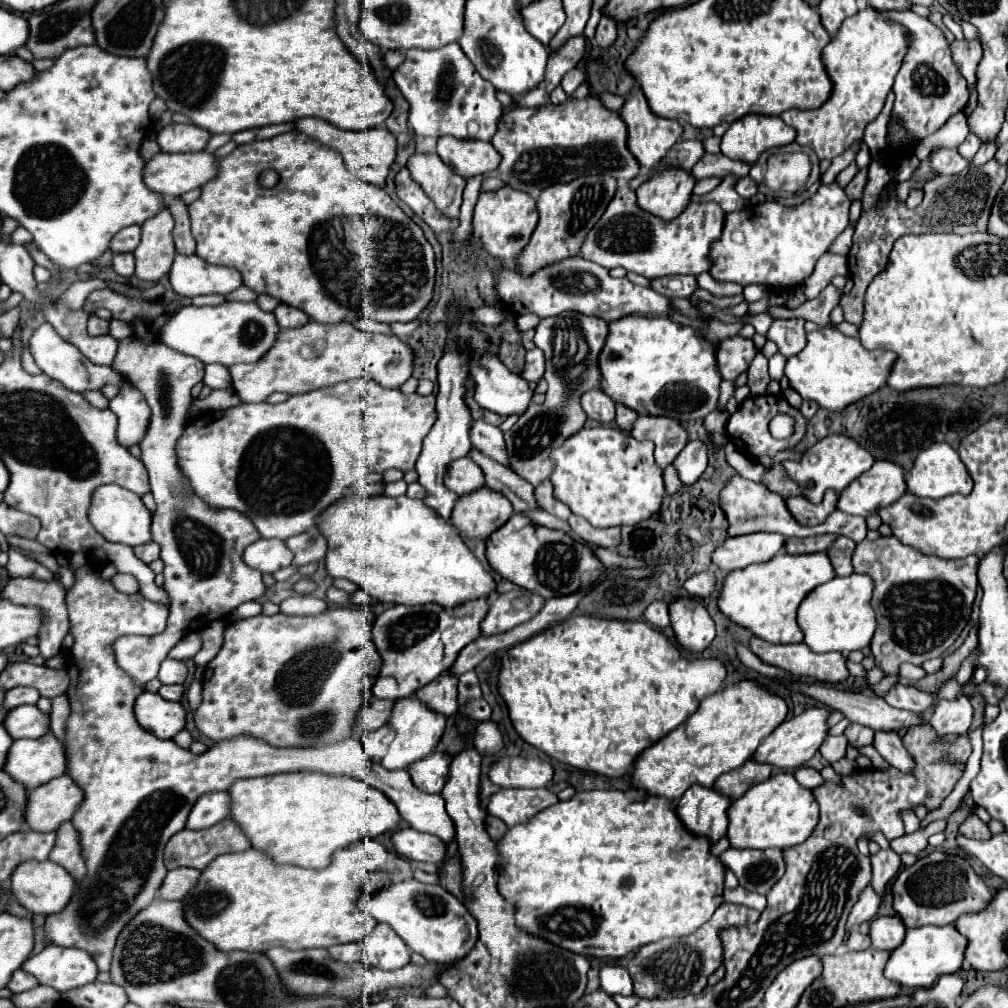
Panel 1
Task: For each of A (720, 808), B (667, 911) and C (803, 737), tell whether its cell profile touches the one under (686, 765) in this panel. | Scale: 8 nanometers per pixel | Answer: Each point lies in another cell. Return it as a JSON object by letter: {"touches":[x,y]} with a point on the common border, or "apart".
{"A":{"touches":[690,787]},"B":{"touches":[655,794]},"C":{"touches":[767,736]}}

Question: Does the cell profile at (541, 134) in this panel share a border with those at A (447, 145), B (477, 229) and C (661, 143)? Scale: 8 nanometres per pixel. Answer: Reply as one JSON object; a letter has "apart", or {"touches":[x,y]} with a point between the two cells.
{"A":{"touches":[498,154]},"B":{"touches":[521,190]},"C":{"touches":[626,141]}}

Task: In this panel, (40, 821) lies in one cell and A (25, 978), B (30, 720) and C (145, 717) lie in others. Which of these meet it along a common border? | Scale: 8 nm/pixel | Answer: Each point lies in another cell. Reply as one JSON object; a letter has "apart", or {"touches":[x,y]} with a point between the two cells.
{"A":"apart","B":"apart","C":"apart"}

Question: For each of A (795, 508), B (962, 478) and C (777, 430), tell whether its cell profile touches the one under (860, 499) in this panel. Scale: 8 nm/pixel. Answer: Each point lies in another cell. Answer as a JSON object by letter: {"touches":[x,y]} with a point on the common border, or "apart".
{"A":{"touches":[836,501]},"B":{"touches":[905,482]},"C":"apart"}

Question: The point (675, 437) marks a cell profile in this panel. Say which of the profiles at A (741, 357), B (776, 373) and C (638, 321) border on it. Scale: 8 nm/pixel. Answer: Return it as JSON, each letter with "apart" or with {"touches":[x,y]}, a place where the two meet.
{"A":"apart","B":"apart","C":{"touches":[660,415]}}

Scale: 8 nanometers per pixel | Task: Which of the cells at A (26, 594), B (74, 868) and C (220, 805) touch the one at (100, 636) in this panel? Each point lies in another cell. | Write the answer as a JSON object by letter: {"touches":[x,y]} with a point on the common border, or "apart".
{"A":{"touches":[67,610]},"B":{"touches":[81,849]},"C":{"touches":[198,799]}}

